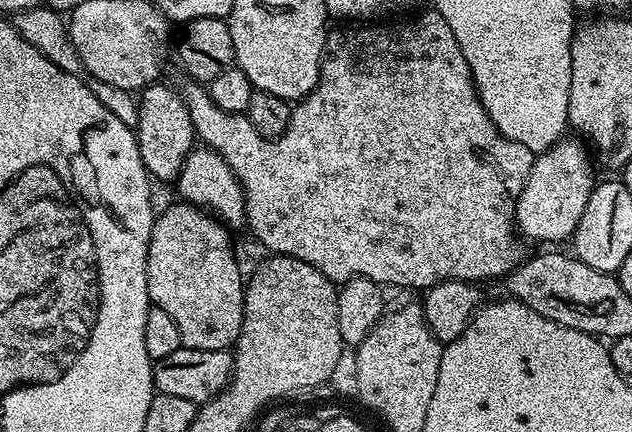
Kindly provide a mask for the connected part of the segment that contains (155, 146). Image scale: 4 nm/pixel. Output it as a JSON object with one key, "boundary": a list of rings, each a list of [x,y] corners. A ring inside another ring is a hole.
{"boundary":[[[153,83],[139,94],[134,132],[138,151],[142,155],[142,163],[149,178],[156,183],[172,183],[180,176],[198,138],[183,96],[177,90],[175,93],[170,86],[160,84]]]}

